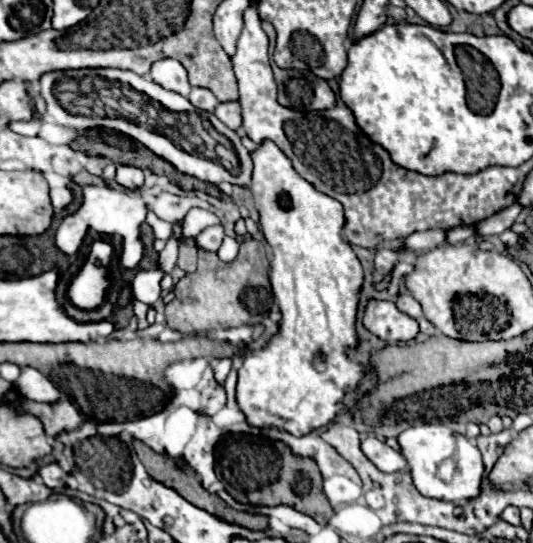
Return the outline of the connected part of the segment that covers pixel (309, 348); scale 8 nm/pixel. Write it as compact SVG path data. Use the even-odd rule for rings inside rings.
M273 142L259 144L259 148L251 152L251 158L253 158L251 192L255 196L255 206L261 216L259 218L261 230L273 252L271 288L281 308L283 320L279 326L279 334L273 336L265 348L245 356L243 366L239 368L235 396L237 396L237 406L245 414L245 422L249 426L261 430L281 428L293 436L305 436L313 430L325 428L327 424L333 422L335 414L341 412L345 386L335 384L335 380L355 382L363 378L361 364L353 362L347 354L349 348L357 346L355 314L357 314L359 290L363 284L363 270L351 246L341 238L341 228L345 224L343 206L335 198L321 194L305 178L301 178L293 170L289 158L285 158L285 154L281 154L281 150Z

